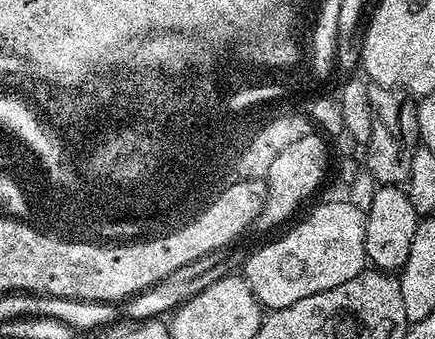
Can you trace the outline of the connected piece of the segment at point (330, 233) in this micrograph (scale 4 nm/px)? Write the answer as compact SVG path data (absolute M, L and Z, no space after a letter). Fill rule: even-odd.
M348 200L327 202L317 207L285 236L253 253L245 264L243 276L259 303L269 310L288 307L305 296L337 287L338 284L362 273L367 264L364 252L365 218L364 211L353 206Z

